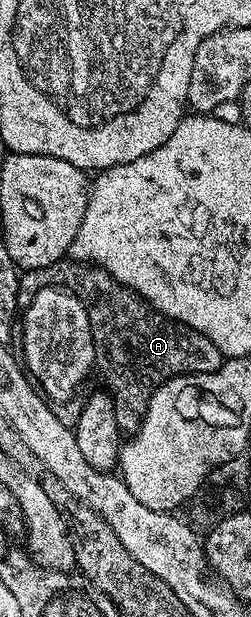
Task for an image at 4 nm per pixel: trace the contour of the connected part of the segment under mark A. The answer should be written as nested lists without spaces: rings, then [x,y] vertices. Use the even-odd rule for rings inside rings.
[[[67,257],[59,260],[57,271],[63,274],[57,279],[58,286],[76,295],[88,311],[94,334],[94,366],[107,382],[105,387],[115,403],[120,432],[134,433],[139,428],[152,388],[167,371],[211,371],[219,363],[219,355],[215,355],[215,347],[207,339],[199,339],[195,331],[187,331],[184,323],[176,323],[153,309],[136,291],[122,287],[108,271]]]

